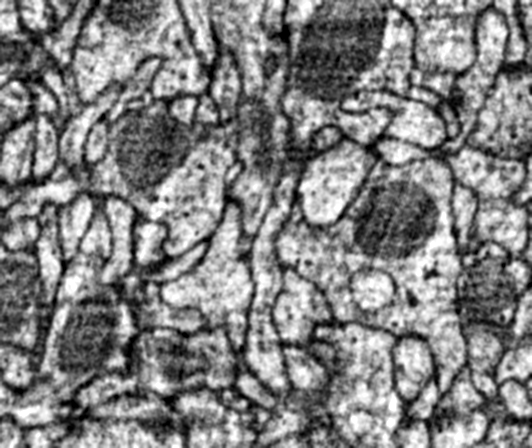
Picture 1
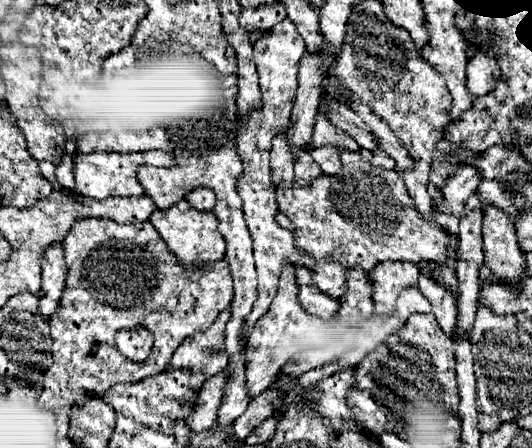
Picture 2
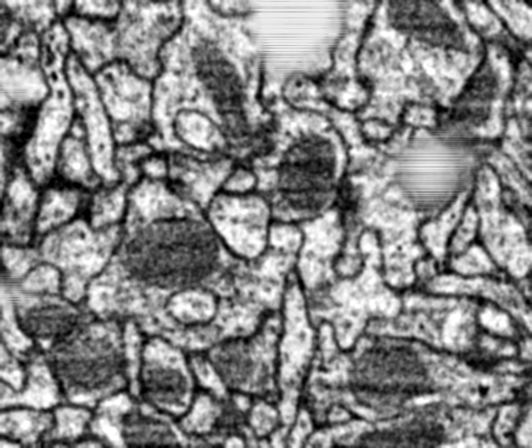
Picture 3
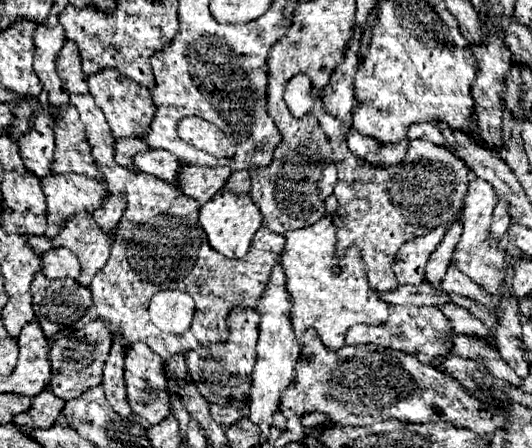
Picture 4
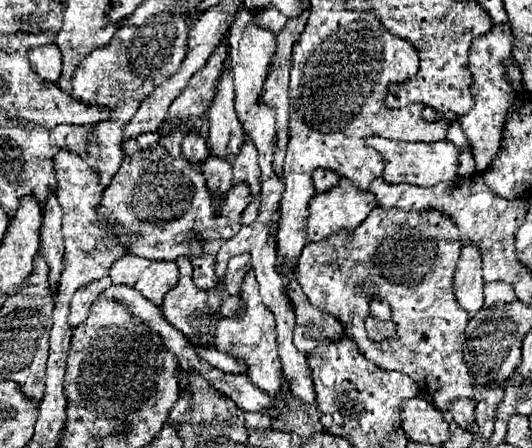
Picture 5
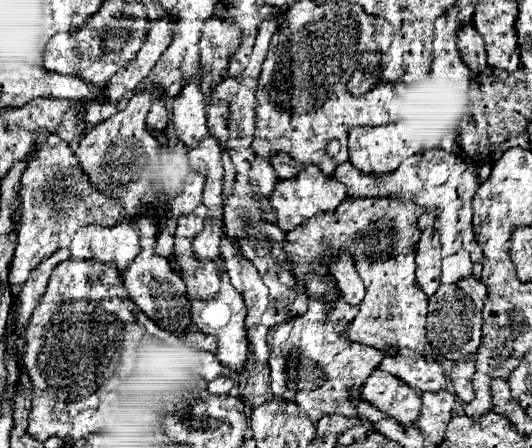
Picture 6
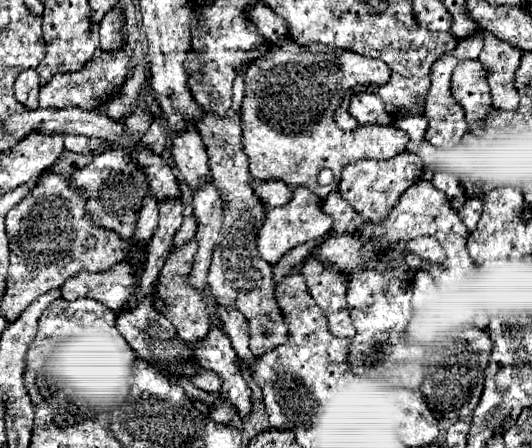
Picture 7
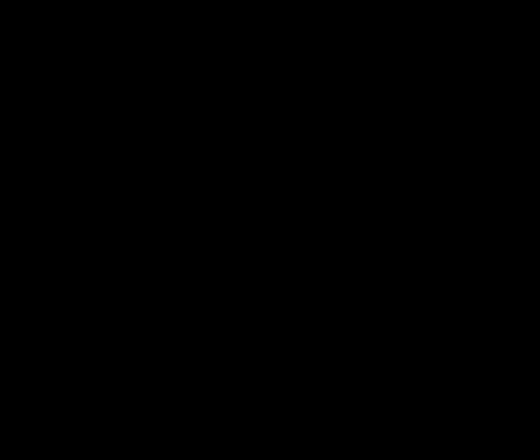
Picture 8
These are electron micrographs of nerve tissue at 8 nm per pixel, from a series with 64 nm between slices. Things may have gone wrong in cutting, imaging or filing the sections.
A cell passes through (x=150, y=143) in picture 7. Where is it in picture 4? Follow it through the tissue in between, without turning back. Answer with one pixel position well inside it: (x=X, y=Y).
(x=391, y=155)

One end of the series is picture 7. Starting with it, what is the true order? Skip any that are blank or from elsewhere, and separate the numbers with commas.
7, 6, 5, 2, 1, 4, 3

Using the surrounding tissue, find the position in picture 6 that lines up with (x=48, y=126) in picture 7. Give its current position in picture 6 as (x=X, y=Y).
(x=54, y=91)

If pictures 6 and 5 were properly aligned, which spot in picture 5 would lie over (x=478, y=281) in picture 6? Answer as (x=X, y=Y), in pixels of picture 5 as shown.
(x=522, y=311)

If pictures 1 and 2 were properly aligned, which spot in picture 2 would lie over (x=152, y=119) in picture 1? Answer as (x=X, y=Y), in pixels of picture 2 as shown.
(x=361, y=174)

